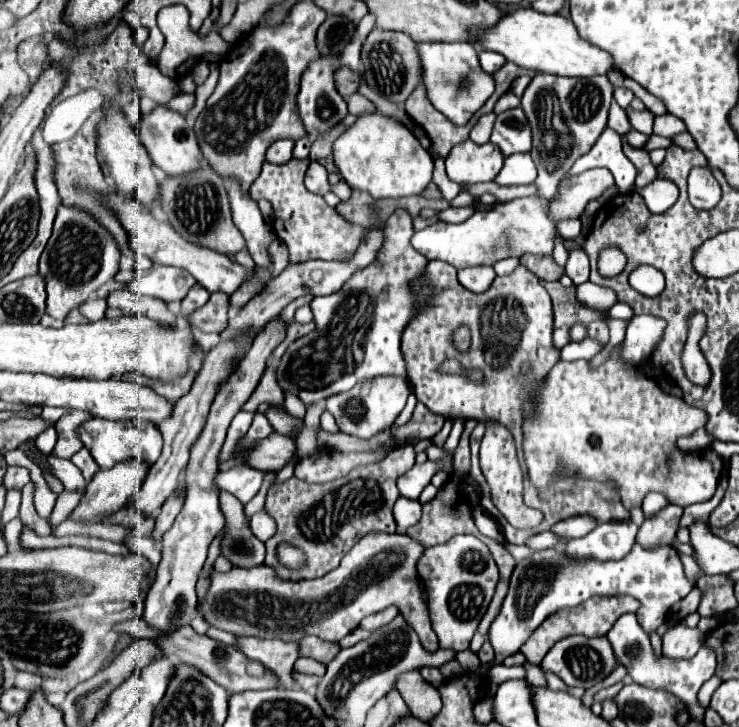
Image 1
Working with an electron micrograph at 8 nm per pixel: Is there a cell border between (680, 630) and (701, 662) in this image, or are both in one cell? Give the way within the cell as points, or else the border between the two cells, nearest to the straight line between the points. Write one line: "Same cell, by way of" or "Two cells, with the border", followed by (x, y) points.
Two cells, with the border (662, 658), (668, 658), (673, 660), (693, 658), (693, 656), (695, 656), (695, 654), (697, 654), (697, 652), (699, 651), (701, 644), (705, 642)

